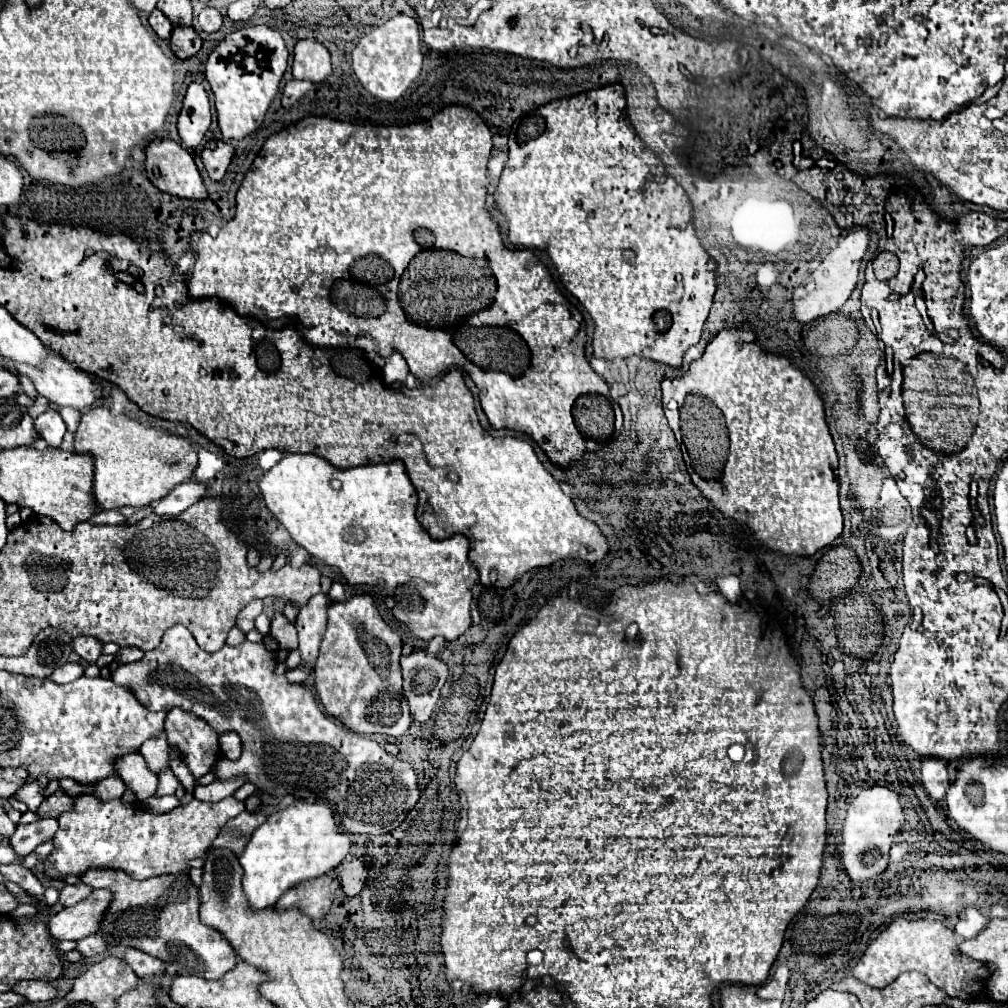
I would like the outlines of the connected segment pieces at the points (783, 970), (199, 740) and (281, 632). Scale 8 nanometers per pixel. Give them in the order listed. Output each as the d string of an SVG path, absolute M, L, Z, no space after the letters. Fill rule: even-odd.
M778 966L774 970L774 974L758 986L756 994L762 998L762 1000L772 1000L772 998L784 998L784 992L786 992L786 984L788 984L788 976L790 976L790 970L788 966Z
M172 708L166 714L164 730L168 734L168 744L182 752L182 758L196 780L208 774L222 758L218 734L208 722L192 712Z
M277 613L271 619L270 633L284 650L296 650L298 648L296 626L283 613Z

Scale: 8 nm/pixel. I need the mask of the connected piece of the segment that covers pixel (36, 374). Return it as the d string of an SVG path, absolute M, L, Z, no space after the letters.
M48 354L46 366L42 370L22 364L12 364L18 374L28 376L38 394L46 396L50 402L58 406L72 406L84 410L102 398L100 388L94 384L92 376L78 370L74 364Z

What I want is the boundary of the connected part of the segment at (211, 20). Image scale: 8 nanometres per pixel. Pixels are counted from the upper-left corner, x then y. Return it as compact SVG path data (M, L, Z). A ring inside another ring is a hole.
M204 8L198 14L198 22L204 32L218 32L222 26L222 14L216 8Z

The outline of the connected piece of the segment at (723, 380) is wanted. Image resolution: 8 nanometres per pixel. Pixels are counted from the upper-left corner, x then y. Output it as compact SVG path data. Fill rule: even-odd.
M742 324L742 326L734 326L734 328L724 328L724 330L720 330L720 332L708 342L704 354L690 364L690 368L688 368L688 372L686 372L684 376L680 376L680 378L664 378L664 380L662 380L662 402L664 402L664 412L666 412L666 418L668 418L668 424L670 424L670 428L672 428L674 434L676 434L676 440L678 440L678 444L680 444L683 459L694 484L702 490L702 494L704 494L708 500L712 500L712 502L722 510L724 516L744 520L762 544L766 544L768 548L778 550L778 552L782 552L782 554L812 556L812 554L816 554L820 548L832 544L832 542L842 534L842 512L840 512L840 504L838 504L838 484L840 484L840 482L838 482L838 454L836 454L836 450L834 450L834 442L832 442L832 436L830 436L830 430L828 430L828 424L826 424L824 402L822 402L816 386L812 384L812 380L810 380L798 366L794 366L788 358L784 358L784 356L780 356L780 354L770 354L770 352L766 352L766 350L756 342L754 326ZM692 392L702 392L702 396L710 398L710 400L724 412L724 418L726 418L726 426L728 426L728 434L730 434L730 454L728 454L728 460L726 460L724 470L722 470L722 474L720 474L718 480L700 478L691 465L687 448L682 441L682 434L680 434L680 408L684 406L686 396L692 394Z

